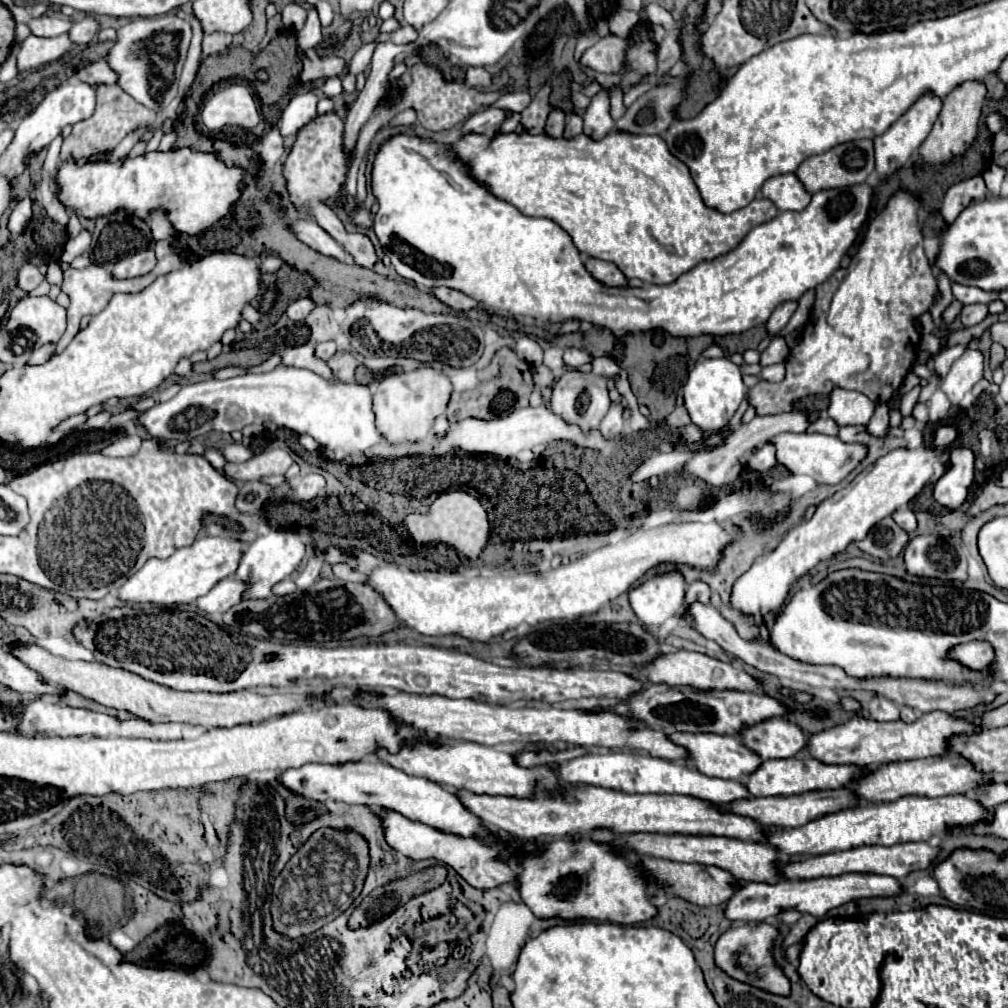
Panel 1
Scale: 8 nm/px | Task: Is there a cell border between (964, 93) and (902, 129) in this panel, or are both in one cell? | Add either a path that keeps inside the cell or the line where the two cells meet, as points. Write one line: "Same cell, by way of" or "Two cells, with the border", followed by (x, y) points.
Two cells, with the border (917, 155), (917, 150), (926, 140), (936, 119), (938, 119), (938, 115), (942, 110), (943, 98)

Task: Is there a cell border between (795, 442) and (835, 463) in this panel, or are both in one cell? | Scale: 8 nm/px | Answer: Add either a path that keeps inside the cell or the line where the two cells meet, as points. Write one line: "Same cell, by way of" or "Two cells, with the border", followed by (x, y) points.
Same cell, by way of (813, 454)

